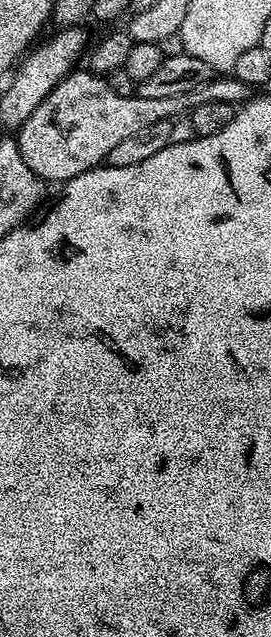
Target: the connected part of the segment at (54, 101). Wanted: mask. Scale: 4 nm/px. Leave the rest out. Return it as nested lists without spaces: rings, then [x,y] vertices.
[[[79,68],[62,78],[53,92],[49,92],[49,96],[45,96],[45,100],[37,104],[33,116],[29,116],[29,120],[25,120],[25,124],[19,127],[19,151],[25,164],[29,164],[29,168],[33,168],[33,172],[37,172],[44,183],[62,184],[73,176],[81,176],[81,172],[89,172],[104,165],[114,146],[144,128],[158,122],[178,119],[199,104],[242,104],[248,98],[249,88],[234,76],[212,77],[201,88],[195,88],[193,92],[185,92],[181,96],[121,96],[110,87],[106,77],[90,69]]]

